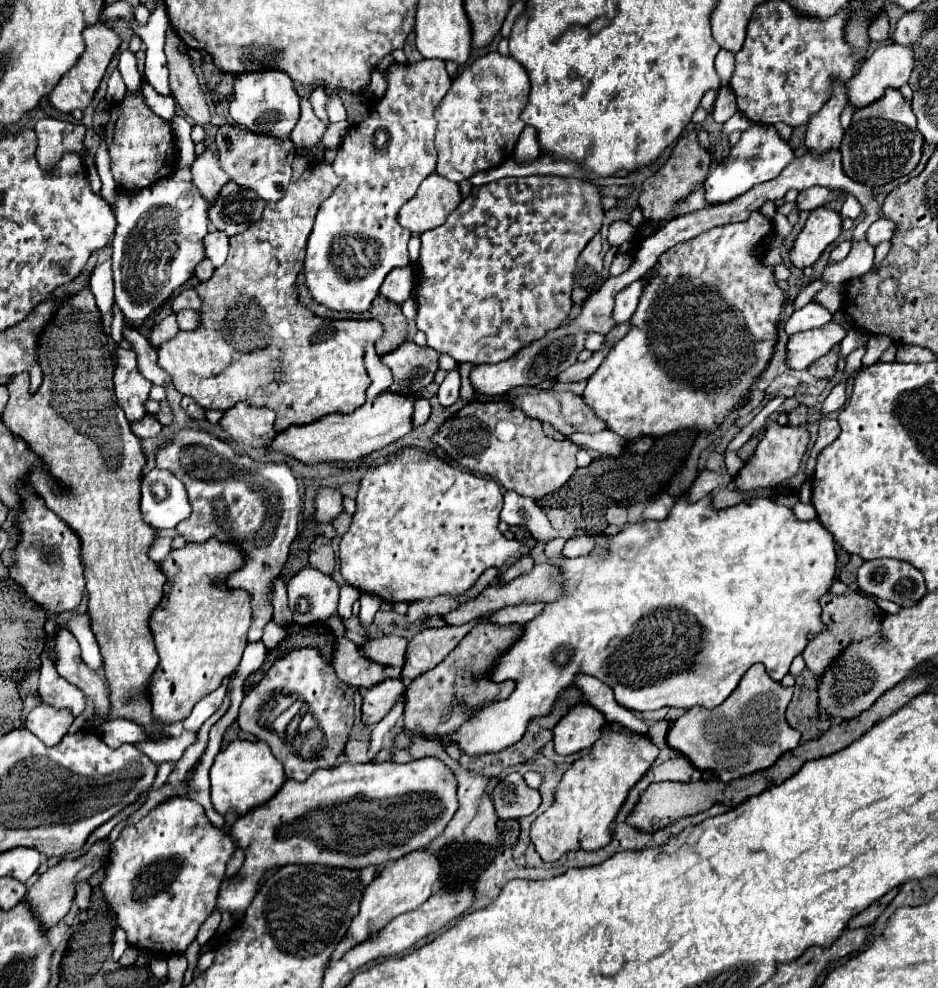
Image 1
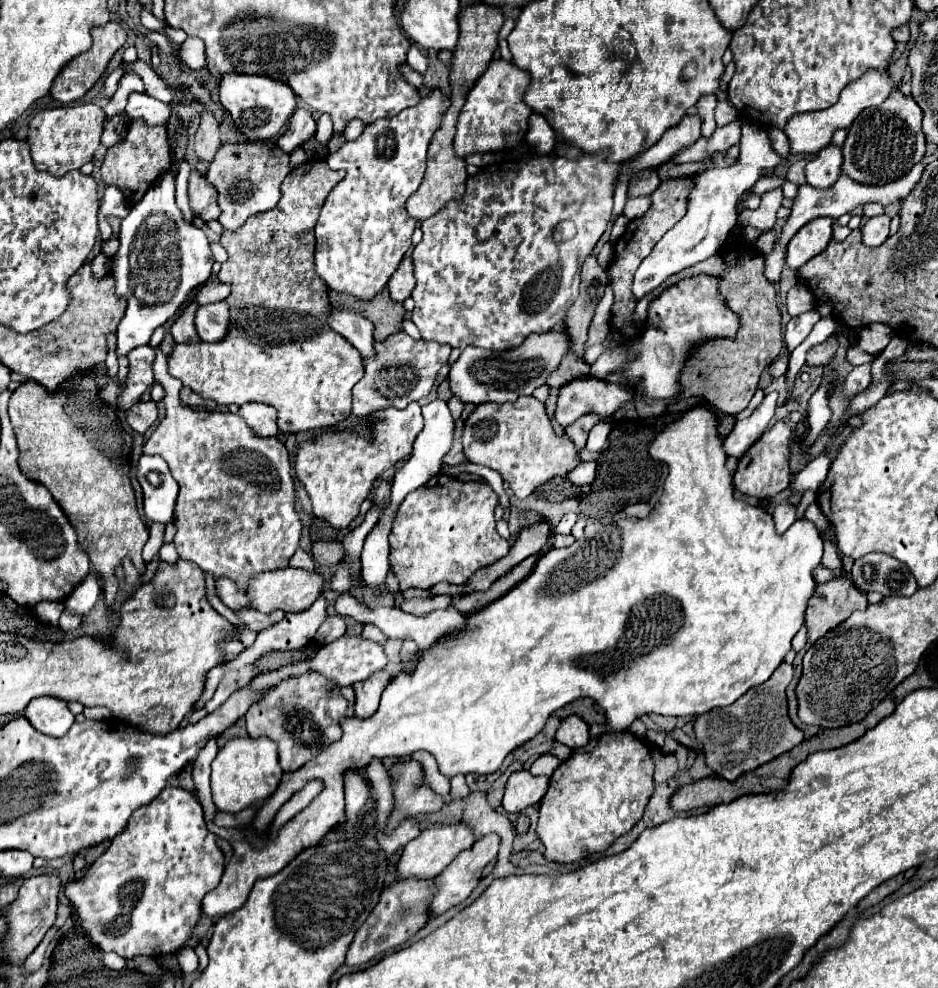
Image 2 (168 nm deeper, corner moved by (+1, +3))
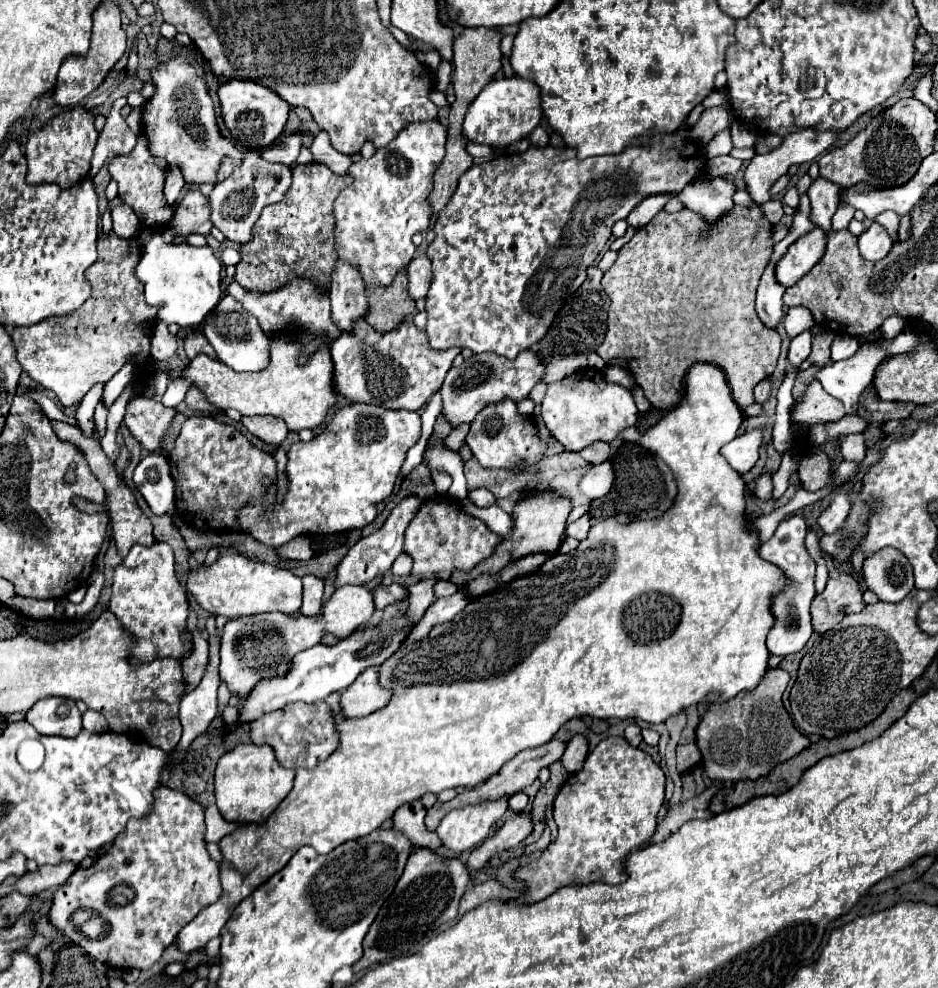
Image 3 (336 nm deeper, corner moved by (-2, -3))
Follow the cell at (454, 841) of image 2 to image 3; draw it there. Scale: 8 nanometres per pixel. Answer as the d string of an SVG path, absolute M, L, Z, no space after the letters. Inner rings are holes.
M509 794L489 802L481 800L471 806L461 806L451 810L439 824L437 834L445 848L455 852L465 852L487 838L491 826L507 812Z

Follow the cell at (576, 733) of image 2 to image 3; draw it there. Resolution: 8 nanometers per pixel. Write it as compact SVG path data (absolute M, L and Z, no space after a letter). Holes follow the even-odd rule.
M573 736L569 742L567 742L567 750L565 754L561 756L561 764L571 772L579 772L585 764L585 758L587 758L587 740L583 736Z

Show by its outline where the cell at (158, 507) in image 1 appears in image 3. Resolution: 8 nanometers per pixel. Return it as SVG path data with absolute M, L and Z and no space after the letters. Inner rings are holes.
M161 454L145 456L133 474L133 482L147 500L153 514L167 514L175 504L175 484L171 478L169 460Z

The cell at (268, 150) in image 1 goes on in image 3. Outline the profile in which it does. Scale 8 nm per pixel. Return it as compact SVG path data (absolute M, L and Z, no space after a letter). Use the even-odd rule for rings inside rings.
M259 149L248 150L243 164L223 182L219 182L209 194L211 222L227 236L231 242L247 244L253 240L253 224L257 222L263 206L267 202L279 202L291 186L291 168L281 164L271 164L261 158Z

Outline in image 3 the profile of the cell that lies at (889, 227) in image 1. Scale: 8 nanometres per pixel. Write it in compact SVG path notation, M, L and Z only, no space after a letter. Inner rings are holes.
M873 222L861 236L859 236L859 252L865 260L883 260L891 250L891 238L887 230Z

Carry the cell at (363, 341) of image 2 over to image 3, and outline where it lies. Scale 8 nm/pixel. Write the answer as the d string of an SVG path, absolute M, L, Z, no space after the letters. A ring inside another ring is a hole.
M345 260L335 262L331 274L331 310L333 322L345 332L353 328L353 322L367 314L365 284L355 264Z

